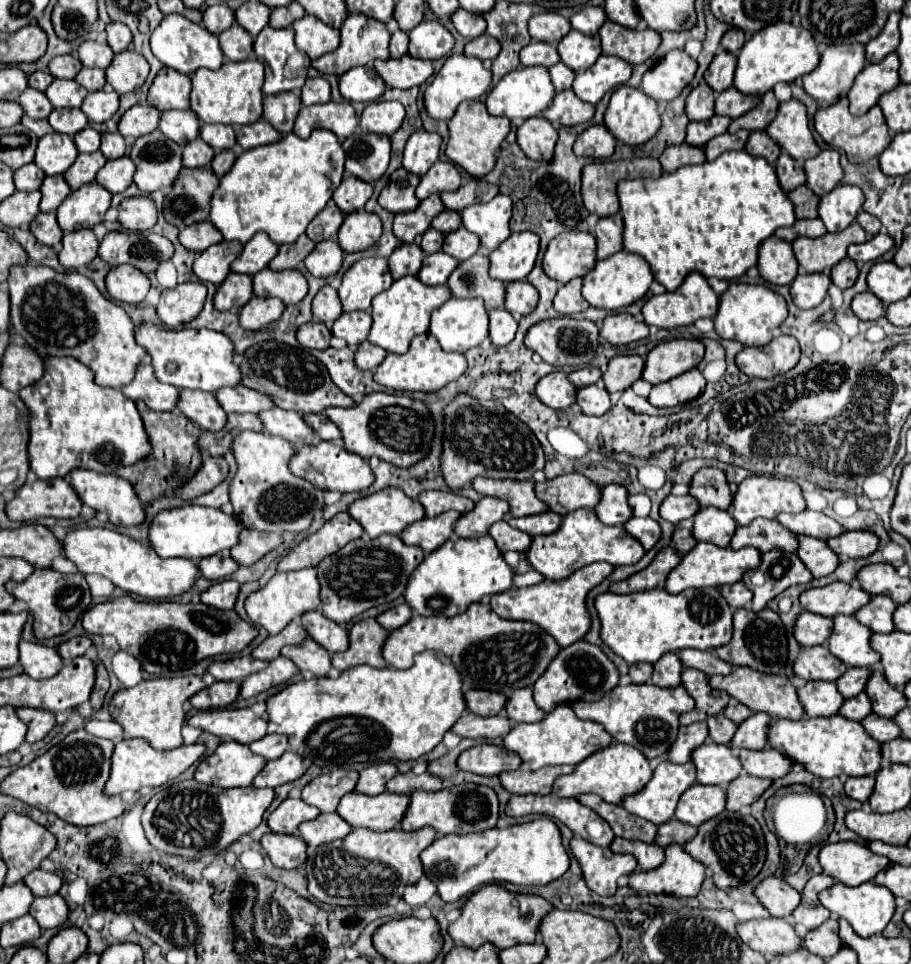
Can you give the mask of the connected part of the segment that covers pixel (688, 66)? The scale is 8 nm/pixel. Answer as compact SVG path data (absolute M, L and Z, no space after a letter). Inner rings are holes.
M672 50L656 62L642 78L642 90L654 100L674 100L690 84L698 62L684 50Z

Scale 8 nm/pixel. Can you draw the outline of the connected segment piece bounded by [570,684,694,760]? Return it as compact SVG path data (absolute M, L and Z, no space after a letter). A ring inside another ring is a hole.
M630 684L630 686L616 686L598 702L584 702L578 700L570 704L578 718L592 720L602 724L616 742L634 746L640 750L648 760L662 758L668 754L668 748L676 740L676 732L680 728L680 714L686 714L694 708L692 696L682 688L658 688L654 684Z

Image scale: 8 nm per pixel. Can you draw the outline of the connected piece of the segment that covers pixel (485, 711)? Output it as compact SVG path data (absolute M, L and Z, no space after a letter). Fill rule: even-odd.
M468 690L466 692L466 704L468 710L480 714L480 716L496 716L504 710L508 696L502 692L490 692L490 690Z

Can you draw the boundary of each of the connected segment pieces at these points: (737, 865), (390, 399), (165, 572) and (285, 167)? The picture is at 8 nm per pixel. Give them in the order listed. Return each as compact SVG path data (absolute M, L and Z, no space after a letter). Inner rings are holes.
M724 810L720 816L704 822L698 828L696 838L692 838L684 850L712 870L714 884L718 888L734 888L756 878L766 860L766 842L758 820L744 812Z
M374 392L374 394L368 394L356 406L350 406L350 408L328 408L326 414L340 428L340 432L344 436L346 450L362 456L364 460L368 460L370 456L378 456L380 460L392 462L394 466L410 468L412 464L424 460L424 456L428 456L428 452L430 452L430 444L432 444L432 438L434 438L432 414L430 414L430 410L428 410L428 406L424 402L414 400L410 396L394 396L394 394L386 394L386 392Z
M80 528L66 534L64 554L82 572L100 574L108 578L114 586L148 600L168 600L182 596L196 584L200 576L198 564L194 560L160 558L152 546L146 546L108 528Z
M314 130L310 138L302 140L290 132L282 136L278 142L246 150L236 158L232 172L228 172L228 176L222 176L218 188L214 190L210 222L214 224L216 230L222 232L224 240L228 242L238 240L246 244L256 232L266 232L274 240L274 244L294 242L300 234L306 232L312 218L328 204L332 192L342 180L342 174L344 174L344 150L338 144L336 134L328 130Z

